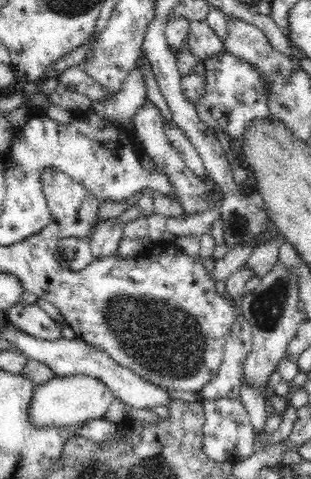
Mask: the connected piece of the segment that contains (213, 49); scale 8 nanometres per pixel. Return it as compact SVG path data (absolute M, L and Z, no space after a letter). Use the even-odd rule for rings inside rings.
M191 20L190 31L183 41L181 52L185 50L189 50L197 59L205 61L219 53L225 53L225 42L213 33L206 21Z

